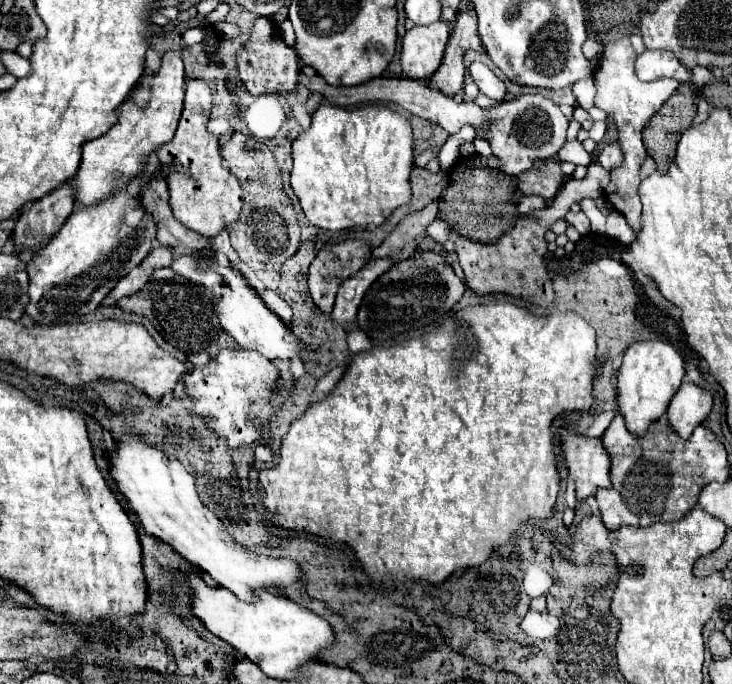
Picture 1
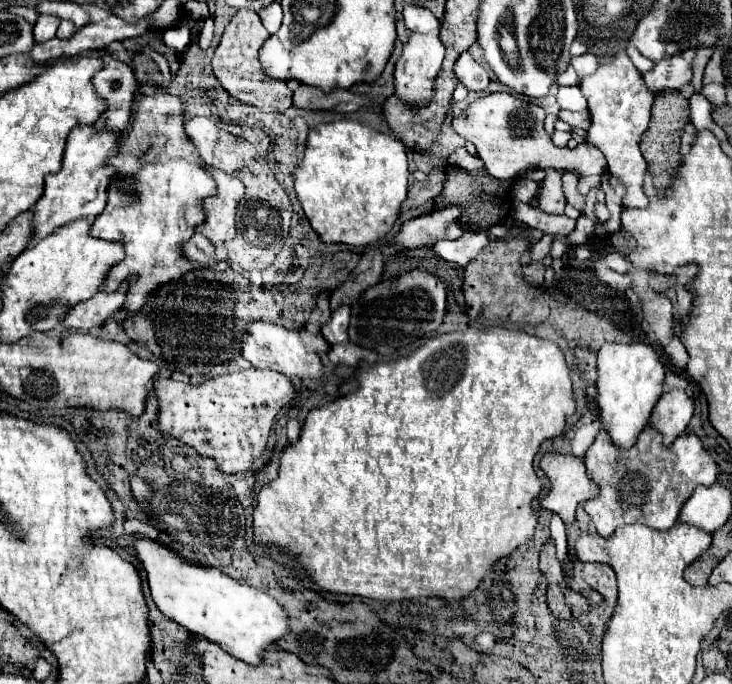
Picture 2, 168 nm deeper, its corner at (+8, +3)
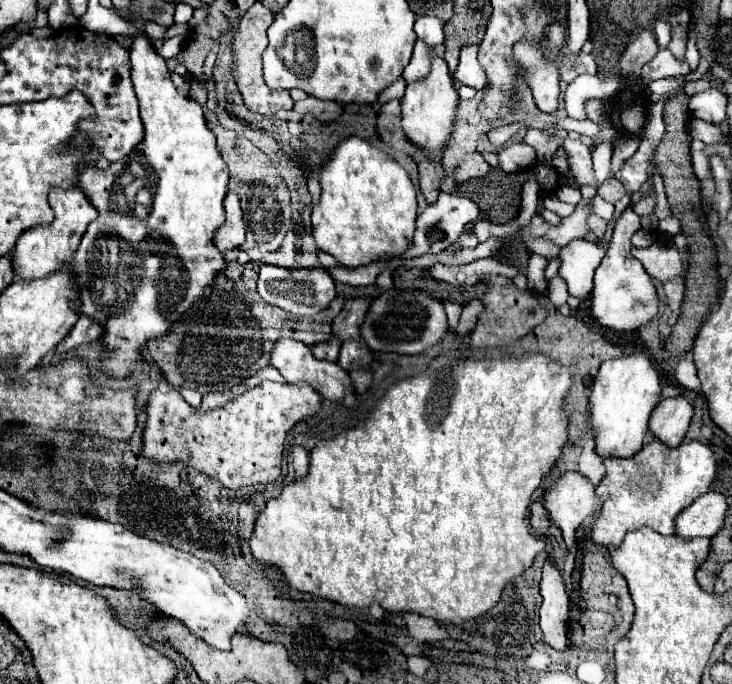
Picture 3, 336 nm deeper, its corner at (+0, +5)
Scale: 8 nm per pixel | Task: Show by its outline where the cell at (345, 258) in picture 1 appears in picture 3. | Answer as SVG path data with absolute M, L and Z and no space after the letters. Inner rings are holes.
M330 337L326 343L318 343L312 347L316 359L324 359L324 361L338 361L338 351L340 351L340 339L338 337Z

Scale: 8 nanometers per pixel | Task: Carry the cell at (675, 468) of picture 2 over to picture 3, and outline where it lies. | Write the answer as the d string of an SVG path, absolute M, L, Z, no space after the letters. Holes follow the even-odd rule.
M654 439L634 457L608 457L604 465L606 477L596 487L602 509L592 525L592 539L606 549L618 547L628 531L640 527L650 527L660 535L672 535L676 515L706 493L716 475L714 453L700 441L684 441L676 449L670 449Z

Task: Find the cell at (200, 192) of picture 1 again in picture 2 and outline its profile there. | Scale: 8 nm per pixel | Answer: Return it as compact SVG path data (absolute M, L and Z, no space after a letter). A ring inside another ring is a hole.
M206 165L208 173L216 181L218 193L212 197L206 197L202 201L202 209L206 213L204 223L196 225L196 231L208 237L212 243L228 241L234 237L236 227L234 227L234 215L240 199L244 197L244 185L226 173L220 173L216 167Z

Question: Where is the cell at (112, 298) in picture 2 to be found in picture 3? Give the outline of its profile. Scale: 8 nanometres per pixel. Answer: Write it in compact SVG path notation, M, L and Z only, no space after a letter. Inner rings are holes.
M80 315L80 319L76 321L76 325L72 327L72 331L62 339L57 345L57 352L67 353L70 350L80 347L83 343L88 341L94 341L94 339L100 339L102 335L102 329L86 315Z

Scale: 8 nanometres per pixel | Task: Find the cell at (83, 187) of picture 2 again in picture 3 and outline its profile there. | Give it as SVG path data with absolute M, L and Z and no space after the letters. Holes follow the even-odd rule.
M72 187L68 191L54 189L50 193L50 207L56 213L54 223L24 231L16 243L12 251L12 269L16 275L14 279L42 279L44 275L48 275L48 271L56 271L56 267L60 267L64 259L70 261L80 245L80 239L88 223L98 217L96 209L92 207L92 203L86 199L86 195L78 187Z

